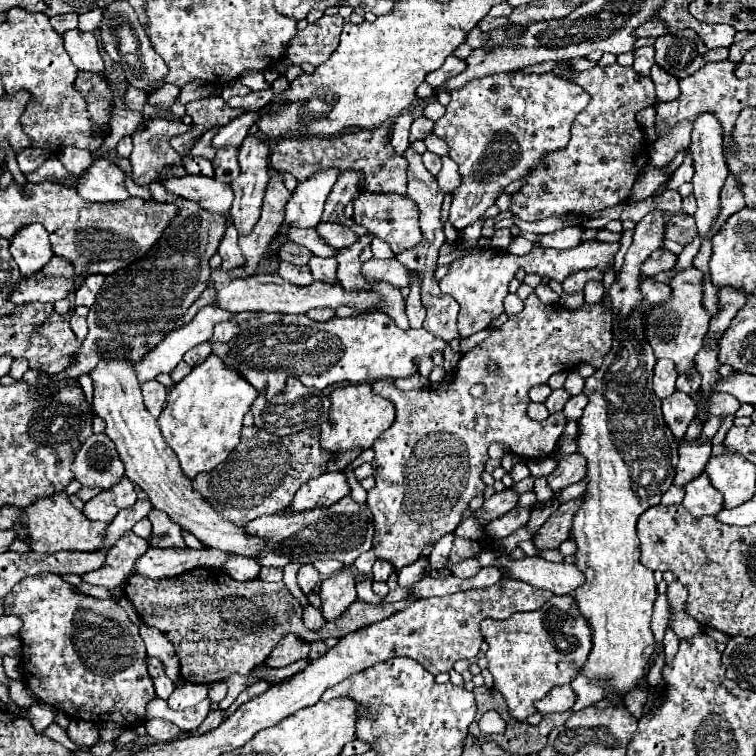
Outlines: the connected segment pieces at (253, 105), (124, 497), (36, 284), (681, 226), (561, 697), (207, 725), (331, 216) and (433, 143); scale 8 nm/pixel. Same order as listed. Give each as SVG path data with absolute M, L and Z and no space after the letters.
M263 89L263 91L251 91L245 97L233 97L229 99L231 107L241 107L243 111L259 111L263 105L267 105L273 97L271 89Z
M123 477L111 489L101 491L97 497L87 501L83 507L83 515L93 521L107 523L107 521L111 521L111 517L115 517L115 513L119 513L119 509L131 507L135 501L137 501L135 485L127 477Z
M47 277L43 281L23 281L11 295L13 303L57 303L73 289L73 281L65 277Z
M685 213L671 215L669 221L667 221L665 237L671 239L671 241L677 241L681 245L689 245L697 237L695 219L691 215L685 215Z
M561 685L561 687L553 687L543 699L539 699L535 703L537 711L541 711L543 715L547 713L555 713L555 711L569 711L575 703L575 693L571 689L571 685Z
M221 709L209 711L209 715L207 715L207 717L205 717L205 721L201 723L201 727L199 727L199 729L195 729L193 733L203 733L203 731L209 731L209 729L217 727L217 725L223 721L223 717L225 717L225 711L221 711Z
M357 169L343 171L325 201L325 211L323 211L321 221L335 221L335 223L349 225L349 219L345 219L345 215L343 215L343 207L357 197L357 193L361 189L359 187L361 181L363 181L361 171L357 171Z
M429 133L429 135L427 135L423 141L425 141L427 149L429 149L429 151L433 151L433 153L437 153L439 157L447 155L447 145L445 145L441 139L437 139L433 133Z

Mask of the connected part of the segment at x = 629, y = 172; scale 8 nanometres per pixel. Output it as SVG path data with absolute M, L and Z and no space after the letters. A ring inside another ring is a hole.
M619 63L609 67L597 65L589 71L553 69L553 73L571 77L577 85L587 89L591 101L575 117L569 145L547 157L539 169L533 169L533 173L525 177L525 187L515 193L509 209L523 221L559 217L565 213L591 215L619 205L629 199L637 175L649 161L635 115L639 109L651 107L657 101L651 77L639 75L633 67L621 67Z

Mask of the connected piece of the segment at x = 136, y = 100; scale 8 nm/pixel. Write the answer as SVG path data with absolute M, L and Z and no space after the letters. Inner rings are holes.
M129 87L127 93L123 95L123 101L125 101L133 111L143 111L143 105L145 105L145 101L147 101L147 95L145 95L141 89Z

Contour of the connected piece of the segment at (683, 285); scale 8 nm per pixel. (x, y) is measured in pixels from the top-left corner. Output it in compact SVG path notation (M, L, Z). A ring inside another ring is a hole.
M691 267L673 277L669 285L675 297L671 299L671 305L655 305L651 309L651 313L647 315L647 337L651 341L655 357L671 359L675 363L677 373L683 375L693 367L693 357L703 347L703 339L707 335L711 317L707 317L707 311L701 307L701 271Z

